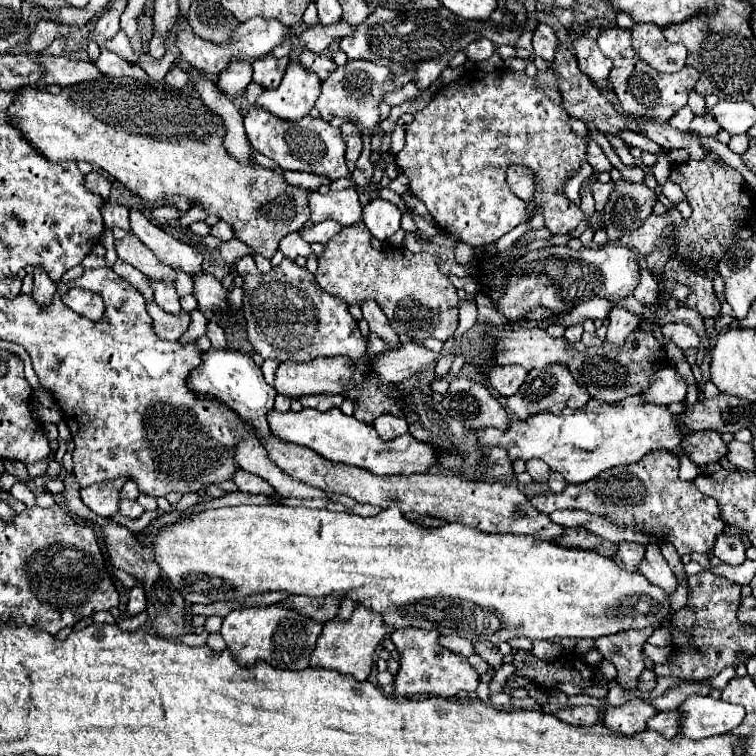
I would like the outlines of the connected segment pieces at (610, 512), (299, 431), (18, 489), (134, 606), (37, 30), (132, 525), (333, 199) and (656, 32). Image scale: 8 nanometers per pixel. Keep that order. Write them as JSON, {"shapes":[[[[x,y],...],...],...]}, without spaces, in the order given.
{"shapes":[[[[649,451],[641,463],[611,467],[609,471],[603,471],[597,475],[597,479],[591,479],[589,483],[581,485],[567,485],[563,493],[539,493],[529,499],[533,507],[541,513],[553,513],[557,509],[581,509],[595,515],[605,515],[607,519],[613,519],[619,527],[633,527],[637,531],[645,531],[647,535],[657,537],[663,543],[673,543],[679,555],[685,553],[707,553],[713,549],[715,537],[723,531],[725,523],[719,519],[719,507],[717,501],[703,495],[693,481],[681,481],[677,477],[679,471],[679,457],[671,451]]],[[[331,407],[329,411],[301,409],[299,413],[279,413],[273,409],[269,411],[267,419],[275,437],[289,443],[305,445],[329,461],[363,467],[373,475],[425,473],[429,467],[437,465],[437,451],[433,451],[433,447],[429,447],[427,443],[417,443],[417,439],[413,439],[413,435],[409,433],[395,437],[393,441],[383,441],[379,433],[373,429],[373,425],[357,421],[355,417],[347,417],[339,407]]],[[[15,483],[15,485],[11,487],[11,493],[13,493],[15,499],[23,501],[27,507],[35,507],[35,505],[37,505],[37,503],[35,503],[35,495],[31,493],[31,489],[29,489],[25,483]]],[[[135,583],[135,587],[131,589],[131,595],[129,595],[129,603],[127,603],[127,611],[131,615],[137,615],[145,609],[145,591],[139,583]]],[[[37,21],[33,27],[33,35],[29,37],[27,43],[27,53],[43,53],[43,49],[49,47],[55,37],[67,37],[67,33],[69,33],[67,25]]],[[[157,508],[154,511],[145,511],[141,517],[137,519],[127,519],[126,517],[121,517],[120,515],[114,515],[112,519],[119,525],[127,527],[131,532],[138,533],[142,531],[152,519],[163,515],[165,512]]],[[[343,189],[343,191],[329,191],[329,193],[319,193],[319,191],[313,191],[309,193],[309,209],[311,209],[311,221],[313,223],[321,223],[325,219],[335,219],[343,225],[353,225],[361,219],[361,203],[359,203],[359,195],[355,189]]],[[[637,23],[631,27],[633,49],[641,61],[661,73],[677,73],[685,67],[687,51],[683,45],[671,45],[663,37],[663,29],[651,23]]]]}

